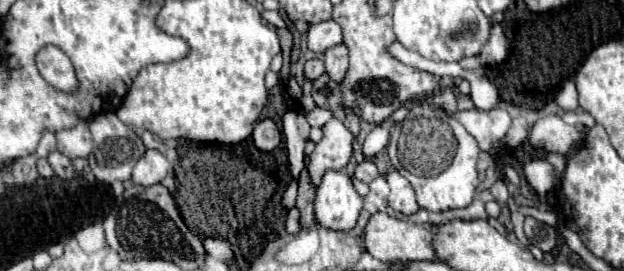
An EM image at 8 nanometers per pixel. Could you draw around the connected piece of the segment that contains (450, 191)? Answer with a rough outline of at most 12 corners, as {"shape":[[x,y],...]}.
{"shape":[[432,107],[402,121],[400,173],[420,207],[472,203],[476,139]]}

